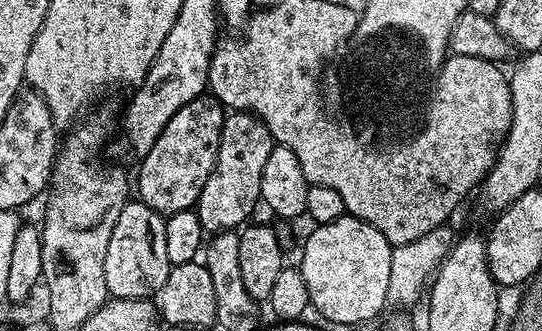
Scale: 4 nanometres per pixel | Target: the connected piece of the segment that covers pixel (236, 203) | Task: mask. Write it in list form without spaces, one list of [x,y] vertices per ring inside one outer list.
[[[237,111],[224,118],[219,152],[197,204],[204,232],[235,231],[252,218],[250,215],[254,213],[255,206],[258,208],[261,203],[261,173],[265,170],[269,153],[276,146],[269,129],[257,116]]]

